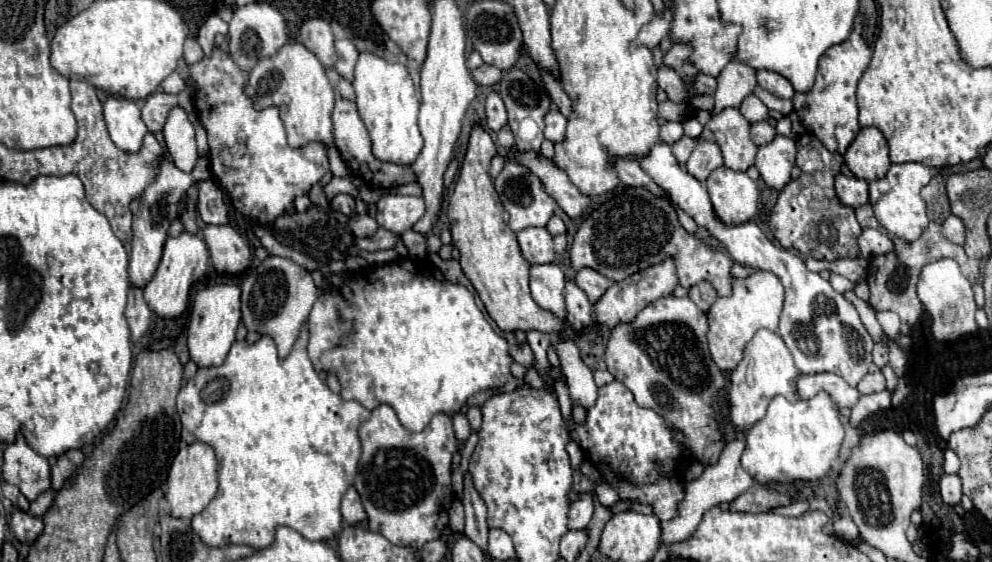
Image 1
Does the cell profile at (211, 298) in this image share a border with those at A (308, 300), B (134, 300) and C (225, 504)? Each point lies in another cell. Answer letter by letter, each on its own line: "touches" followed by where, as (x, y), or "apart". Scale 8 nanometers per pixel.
A: touches (240, 302)
B: apart
C: touches (222, 362)

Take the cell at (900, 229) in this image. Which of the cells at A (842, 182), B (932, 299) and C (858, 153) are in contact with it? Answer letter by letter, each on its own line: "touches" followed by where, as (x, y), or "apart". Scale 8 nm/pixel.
A: touches (868, 192)
B: apart
C: touches (883, 175)

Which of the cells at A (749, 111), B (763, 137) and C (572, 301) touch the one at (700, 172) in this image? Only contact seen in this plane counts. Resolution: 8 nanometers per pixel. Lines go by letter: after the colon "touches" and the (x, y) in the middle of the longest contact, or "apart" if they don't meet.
A: apart
B: apart
C: apart

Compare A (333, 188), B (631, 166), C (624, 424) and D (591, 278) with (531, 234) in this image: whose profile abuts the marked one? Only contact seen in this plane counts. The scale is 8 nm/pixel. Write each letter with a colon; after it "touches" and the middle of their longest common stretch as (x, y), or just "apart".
A: apart
B: apart
C: apart
D: apart

